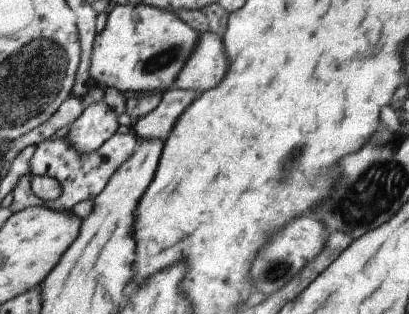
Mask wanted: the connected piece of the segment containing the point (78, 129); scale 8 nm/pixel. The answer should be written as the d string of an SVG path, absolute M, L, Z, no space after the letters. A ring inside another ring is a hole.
M102 101L87 106L65 137L83 154L95 153L119 129L119 117Z

